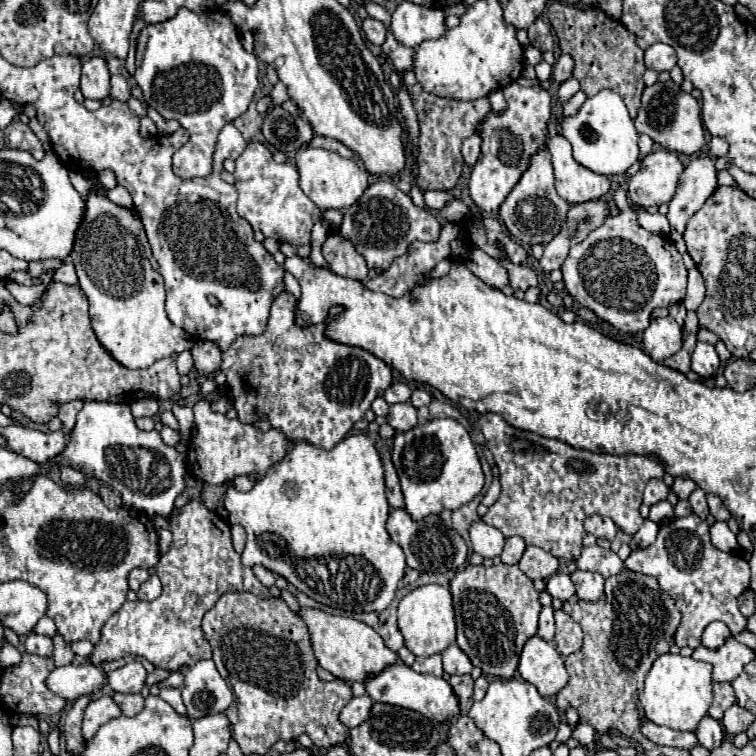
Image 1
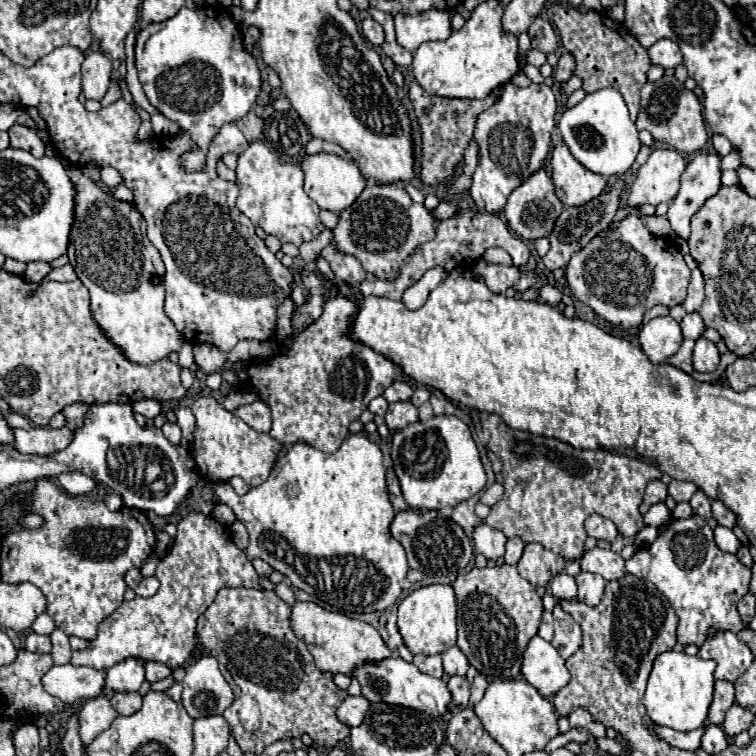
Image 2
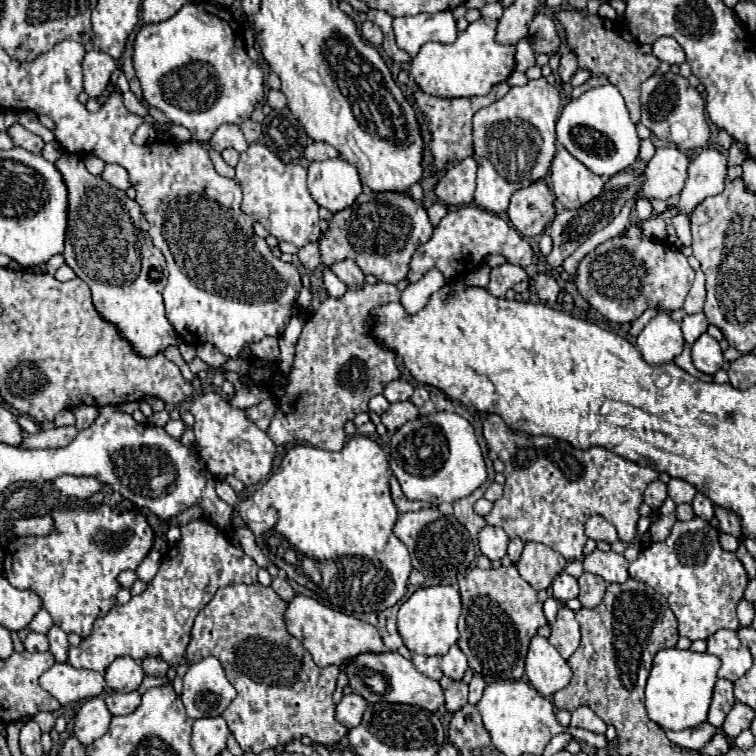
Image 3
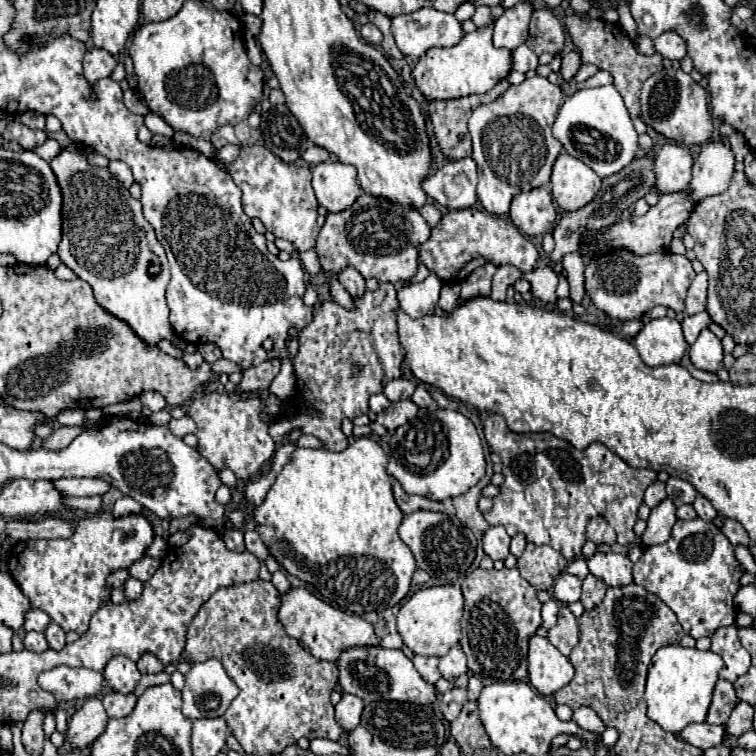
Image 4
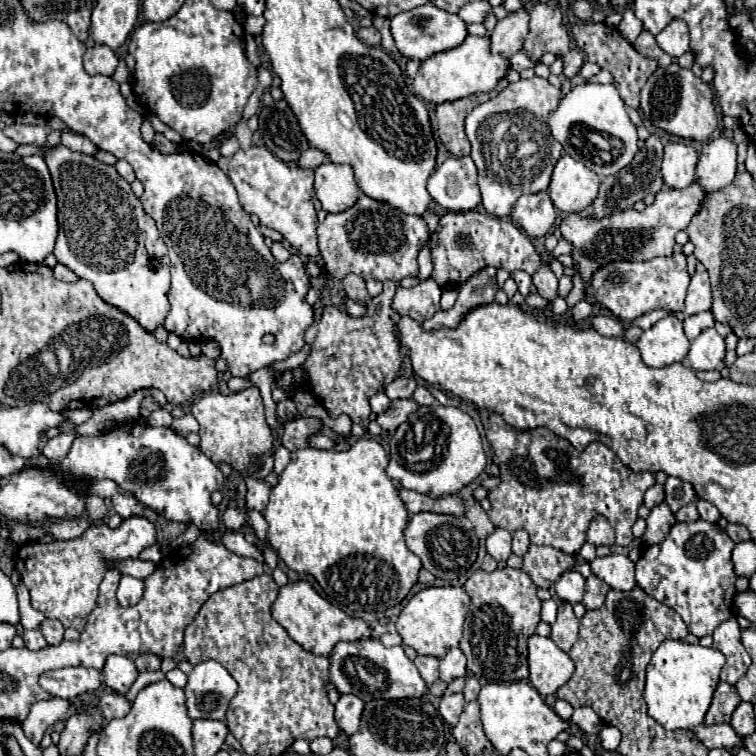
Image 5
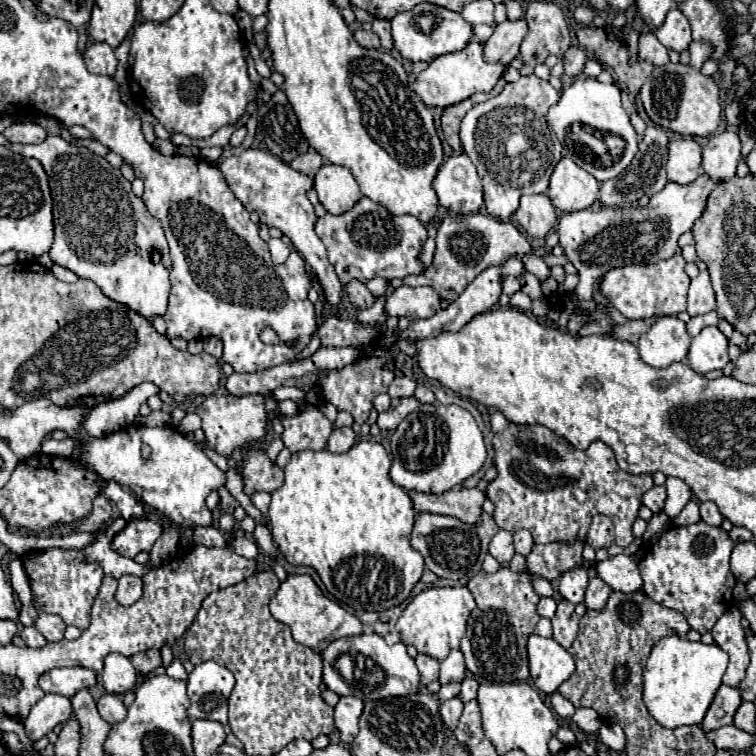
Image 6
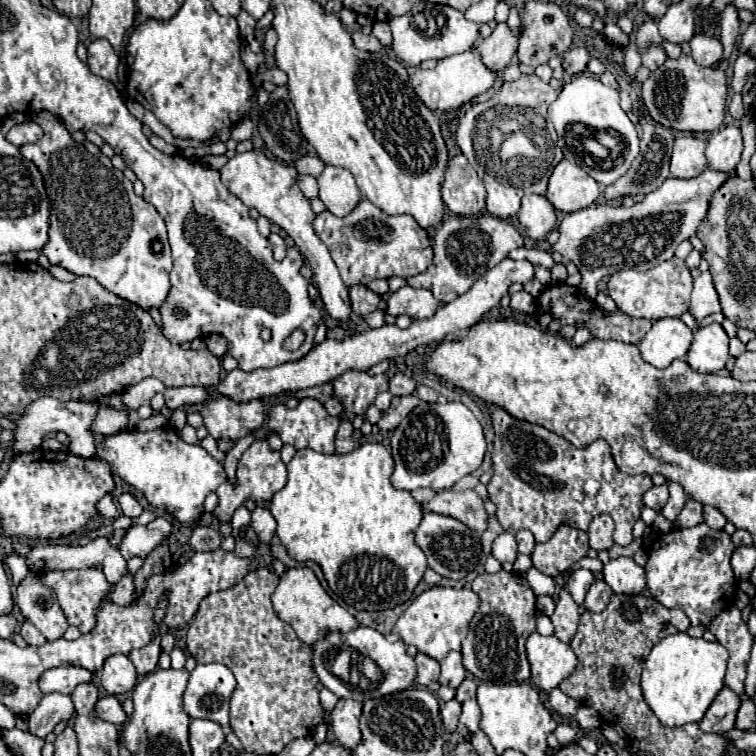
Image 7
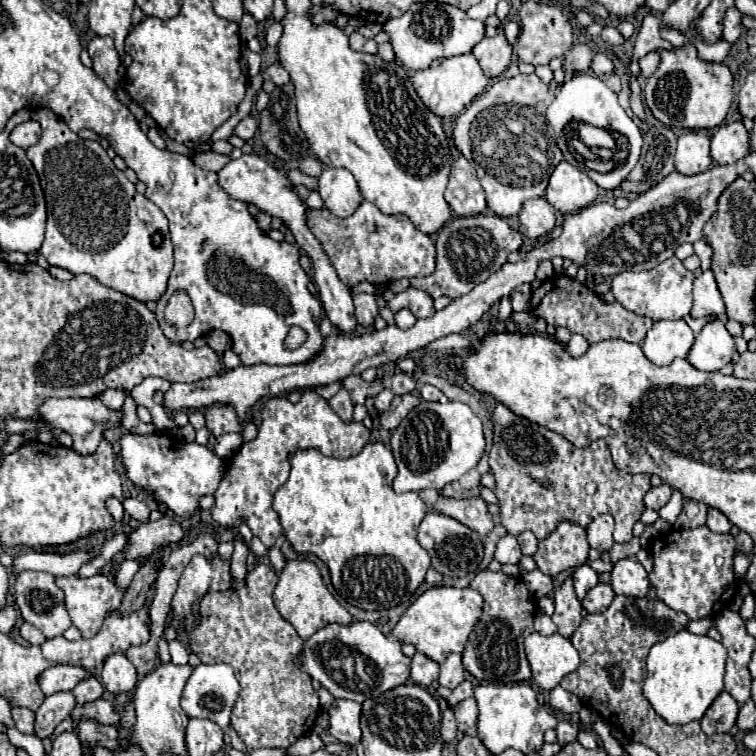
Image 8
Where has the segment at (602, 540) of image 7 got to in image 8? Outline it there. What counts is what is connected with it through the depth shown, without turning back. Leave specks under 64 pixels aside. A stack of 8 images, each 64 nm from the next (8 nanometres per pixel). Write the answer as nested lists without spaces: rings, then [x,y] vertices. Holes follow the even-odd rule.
[[[600,514],[596,520],[592,520],[586,528],[588,532],[588,544],[590,548],[596,548],[600,552],[610,550],[614,544],[612,532],[614,532],[614,518],[612,514]]]

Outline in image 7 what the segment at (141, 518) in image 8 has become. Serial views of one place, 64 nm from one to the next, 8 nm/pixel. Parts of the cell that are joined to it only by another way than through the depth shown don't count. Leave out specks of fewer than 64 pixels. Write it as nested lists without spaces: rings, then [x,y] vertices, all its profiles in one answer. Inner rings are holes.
[[[120,494],[120,496],[118,496],[118,504],[120,504],[122,512],[124,512],[126,516],[130,516],[130,518],[140,516],[142,510],[144,510],[144,508],[140,506],[140,502],[138,502],[132,494]]]

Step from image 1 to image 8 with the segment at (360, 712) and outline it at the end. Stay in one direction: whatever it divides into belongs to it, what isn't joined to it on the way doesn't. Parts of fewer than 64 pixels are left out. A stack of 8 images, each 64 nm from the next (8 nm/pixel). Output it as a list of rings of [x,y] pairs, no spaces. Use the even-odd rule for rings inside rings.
[[[334,700],[328,710],[330,716],[330,734],[346,744],[360,742],[360,710],[362,706],[352,700]]]

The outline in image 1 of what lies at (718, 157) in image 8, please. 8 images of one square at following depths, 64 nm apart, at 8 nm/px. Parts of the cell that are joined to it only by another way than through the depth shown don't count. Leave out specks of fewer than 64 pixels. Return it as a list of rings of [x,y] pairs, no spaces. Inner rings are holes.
[[[700,156],[684,168],[684,172],[680,174],[678,190],[670,200],[670,210],[666,214],[670,226],[676,232],[682,234],[690,216],[694,216],[702,208],[702,204],[714,194],[718,186],[716,174],[718,172],[714,168],[714,158],[710,156]]]

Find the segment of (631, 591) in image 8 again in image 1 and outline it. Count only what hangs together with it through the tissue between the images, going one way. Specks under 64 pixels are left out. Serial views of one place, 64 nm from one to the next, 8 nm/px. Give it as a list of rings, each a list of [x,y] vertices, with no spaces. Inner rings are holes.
[[[590,546],[584,548],[580,558],[576,560],[578,570],[590,570],[590,572],[600,572],[604,578],[616,576],[622,572],[624,562],[618,558],[616,552],[604,550],[600,546]]]

